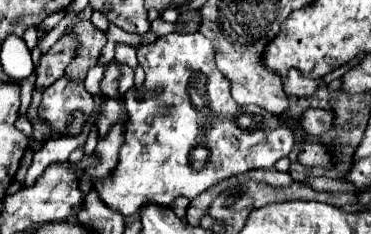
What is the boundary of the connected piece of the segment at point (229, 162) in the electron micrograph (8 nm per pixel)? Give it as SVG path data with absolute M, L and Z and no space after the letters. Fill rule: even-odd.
M199 32L165 34L151 44L139 46L137 60L147 78L139 88L141 98L137 98L135 88L125 92L129 120L119 164L103 182L93 180L103 202L125 216L135 214L145 202L169 206L177 196L195 198L231 176L257 168L273 168L277 160L293 150L295 130L319 138L333 128L333 110L307 108L295 122L259 106L239 106L231 98L231 84L215 66L213 44ZM151 88L159 88L161 94L157 98L151 96ZM163 104L173 106L169 118L149 122L147 116ZM243 114L253 118L249 130L237 124L237 118Z

